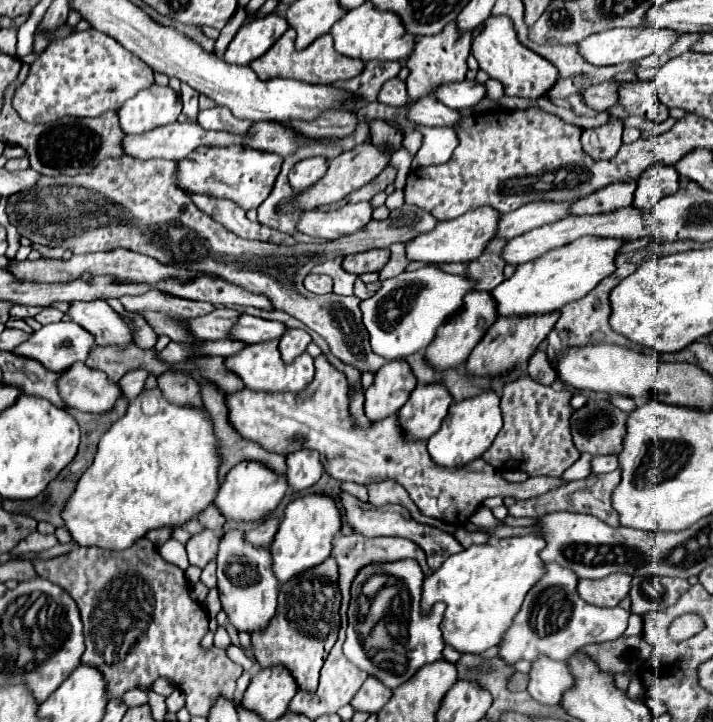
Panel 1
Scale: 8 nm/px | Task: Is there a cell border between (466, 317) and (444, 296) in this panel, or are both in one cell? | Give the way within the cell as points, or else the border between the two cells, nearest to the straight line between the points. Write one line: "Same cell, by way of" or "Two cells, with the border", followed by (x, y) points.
Two cells, with the border (433, 340), (438, 327), (450, 319), (454, 313), (457, 313), (457, 310), (462, 308), (462, 299), (466, 296), (466, 293), (476, 289)

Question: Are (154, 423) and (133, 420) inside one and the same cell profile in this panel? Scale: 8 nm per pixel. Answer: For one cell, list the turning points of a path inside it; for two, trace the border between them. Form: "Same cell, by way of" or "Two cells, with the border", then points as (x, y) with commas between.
Same cell, by way of (142, 426)

